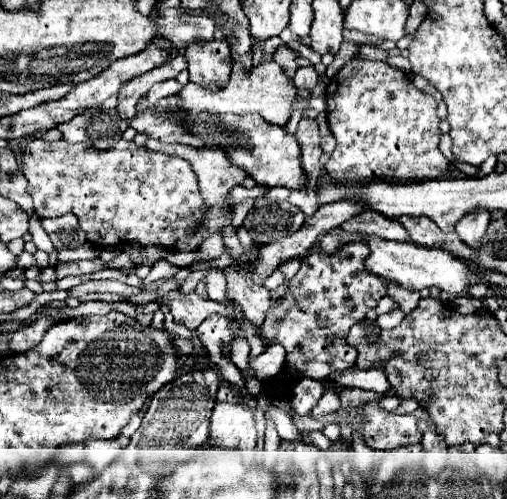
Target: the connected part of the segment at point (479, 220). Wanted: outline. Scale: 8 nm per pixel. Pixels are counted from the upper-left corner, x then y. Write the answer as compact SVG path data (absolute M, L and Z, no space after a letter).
M476 211L474 215L464 215L456 223L456 233L458 237L474 251L484 247L484 235L490 223L490 213L488 211Z

